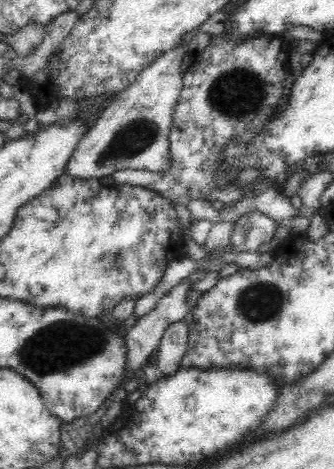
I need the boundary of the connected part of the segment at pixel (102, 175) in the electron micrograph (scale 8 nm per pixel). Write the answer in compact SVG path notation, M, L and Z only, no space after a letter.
M179 46L157 58L107 106L74 148L67 164L68 176L104 180L113 172L124 169L163 173L171 167L167 140L173 110L177 107L182 90L181 65L187 52L190 52L187 47Z

